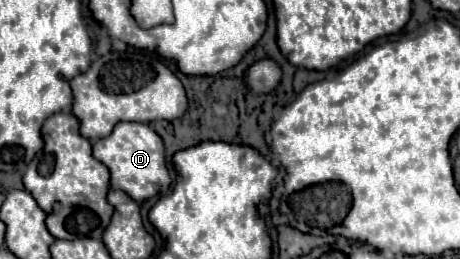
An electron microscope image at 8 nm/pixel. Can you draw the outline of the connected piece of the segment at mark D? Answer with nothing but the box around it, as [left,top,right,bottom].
[93,123,171,201]

